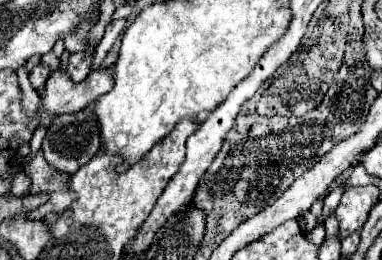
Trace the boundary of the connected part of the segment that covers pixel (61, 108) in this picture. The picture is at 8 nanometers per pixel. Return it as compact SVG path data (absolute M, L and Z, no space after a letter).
M112 68L94 70L80 84L72 82L66 70L56 70L50 74L46 82L42 102L46 110L54 116L66 112L78 112L86 108L92 100L98 100L102 94L106 94L112 88L112 82L114 82Z

